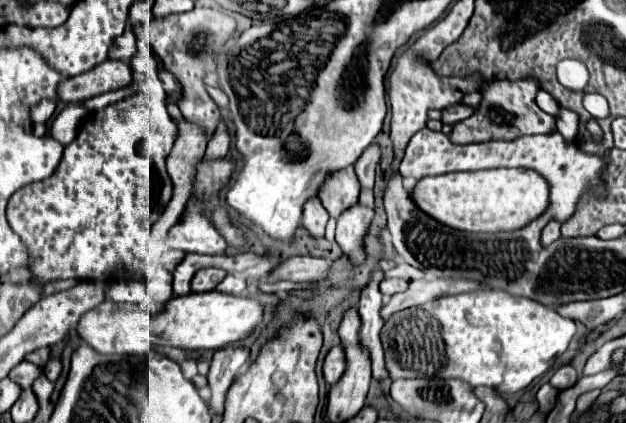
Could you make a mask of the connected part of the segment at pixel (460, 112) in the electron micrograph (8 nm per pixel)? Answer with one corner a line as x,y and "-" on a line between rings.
464,103
454,105
454,107
448,107
448,109
444,109
444,111
442,111
442,123
454,125
454,123
464,121
466,117
470,117
470,113
472,113
472,111
476,111
476,109
474,109
474,107
470,107
470,105
464,105

